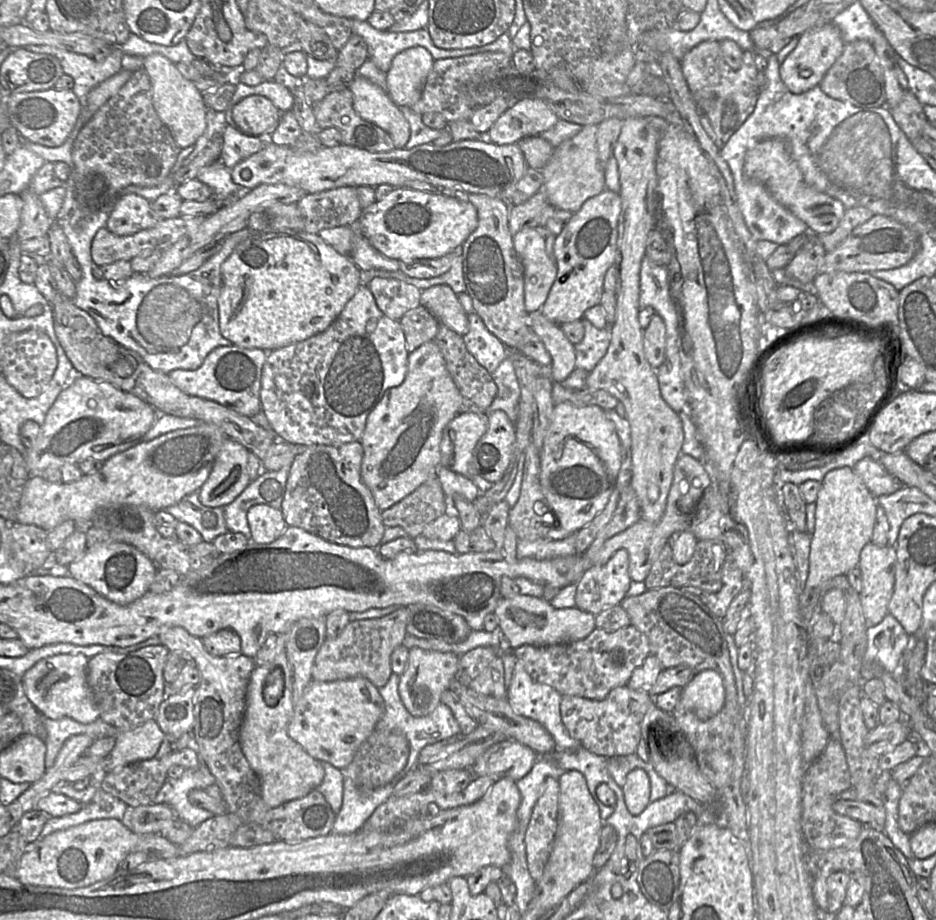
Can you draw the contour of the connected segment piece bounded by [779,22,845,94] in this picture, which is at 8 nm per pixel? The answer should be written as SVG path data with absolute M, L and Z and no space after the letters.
M833 22L806 31L799 36L795 49L780 64L780 79L793 94L801 94L814 88L819 85L827 71L841 55L844 45L840 30Z

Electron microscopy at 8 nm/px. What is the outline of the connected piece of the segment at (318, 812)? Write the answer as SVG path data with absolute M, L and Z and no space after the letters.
M182 627L166 628L158 635L161 644L177 653L184 661L193 661L200 671L200 682L194 694L193 737L196 752L215 777L220 788L226 813L233 813L244 823L257 823L272 832L276 840L298 842L332 832L336 816L324 796L313 789L305 796L277 807L268 806L261 795L260 782L242 752L239 730L246 708L246 691L250 674L256 666L254 659L239 653L230 657L211 655L202 639Z

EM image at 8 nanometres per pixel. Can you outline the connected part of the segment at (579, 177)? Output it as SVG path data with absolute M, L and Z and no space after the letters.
M597 125L582 126L574 137L561 142L541 171L543 191L555 209L576 213L588 199L599 195L605 187L605 174L598 160L596 143Z

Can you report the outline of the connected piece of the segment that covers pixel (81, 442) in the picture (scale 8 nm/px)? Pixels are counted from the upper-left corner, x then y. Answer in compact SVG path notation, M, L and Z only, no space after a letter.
M74 373L49 409L40 433L28 448L25 462L32 476L41 476L47 468L92 458L106 461L138 442L158 418L147 402L106 381L97 381Z

